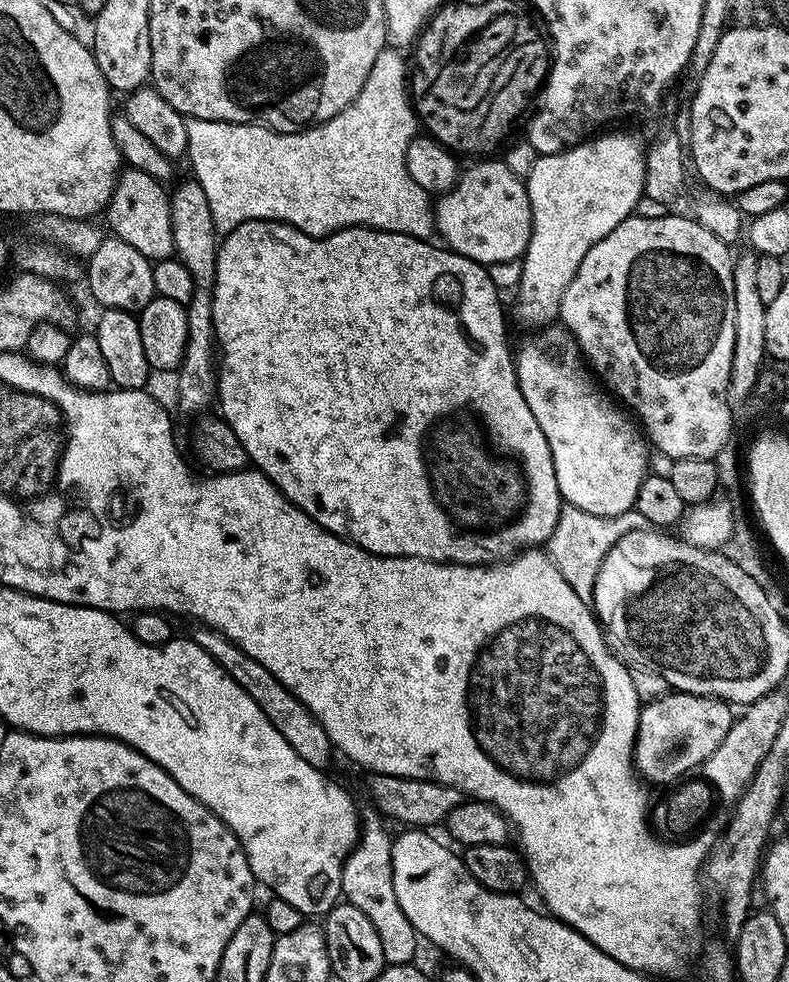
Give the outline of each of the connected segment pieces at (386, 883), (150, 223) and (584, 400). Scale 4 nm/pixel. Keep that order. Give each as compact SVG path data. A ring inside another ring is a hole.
M375 810L363 813L360 839L355 848L348 853L342 866L340 890L343 899L349 904L358 906L366 918L370 918L374 930L378 930L378 939L382 942L382 954L385 965L410 964L417 958L416 947L422 944L410 918L398 906L398 894L394 894L394 878L392 877L392 841L388 836L389 825L385 817ZM385 824L385 825L384 825Z
M137 168L121 171L120 179L116 182L116 189L110 198L106 209L111 235L122 242L130 242L138 254L142 254L150 261L166 260L175 253L176 231L172 228L170 218L169 193L164 192L165 185Z
M552 327L533 331L536 333L515 353L514 363L526 406L530 406L550 446L563 503L607 517L635 509L638 486L650 472L650 445L643 431L605 395L593 373L582 366L580 347L567 328Z

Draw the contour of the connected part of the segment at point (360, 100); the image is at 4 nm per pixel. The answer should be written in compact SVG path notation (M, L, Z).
M386 46L374 58L374 66L370 66L370 74L362 86L362 90L334 118L330 118L325 124L317 124L311 128L297 130L295 132L276 132L273 128L266 128L262 124L231 124L221 120L188 120L188 150L186 160L192 163L191 175L206 190L206 198L210 206L210 218L214 218L214 226L217 233L227 234L239 226L251 220L277 220L283 224L294 226L311 236L326 237L332 232L338 232L342 228L377 228L383 232L401 232L407 236L414 236L417 240L428 240L434 232L434 208L430 203L429 193L425 192L414 178L406 170L406 150L410 146L412 137L418 132L418 117L414 111L414 105L410 99L410 72L404 69L404 60L397 49Z

